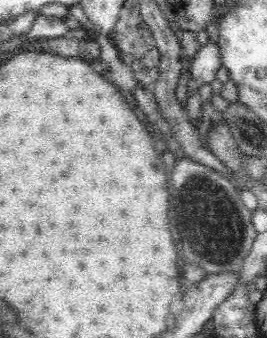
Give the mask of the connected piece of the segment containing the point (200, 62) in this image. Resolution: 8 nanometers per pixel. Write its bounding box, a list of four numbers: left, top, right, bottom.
[188,41,222,93]

